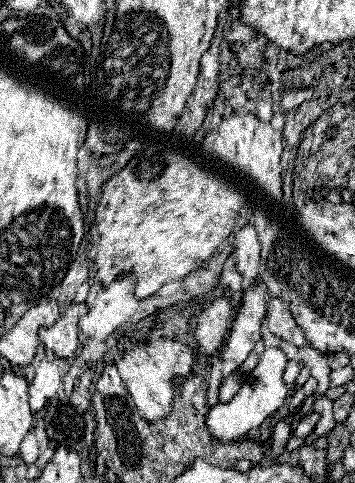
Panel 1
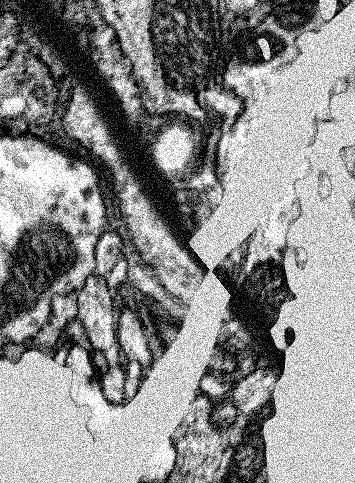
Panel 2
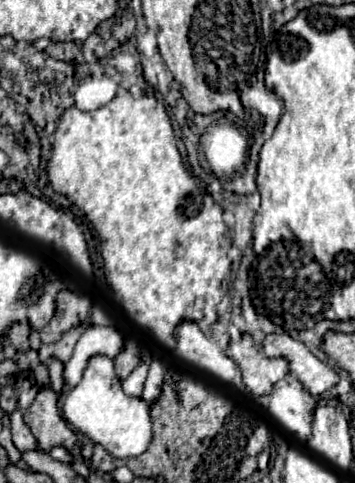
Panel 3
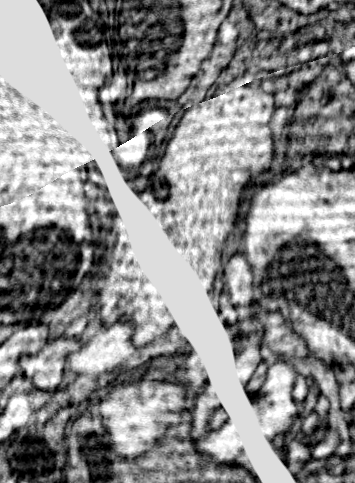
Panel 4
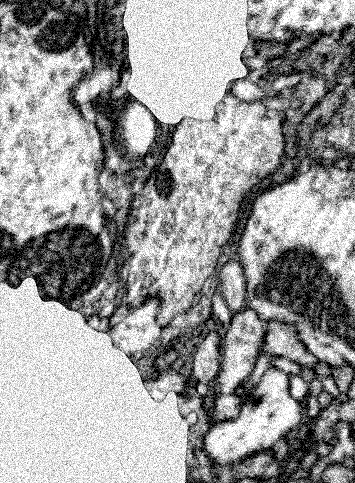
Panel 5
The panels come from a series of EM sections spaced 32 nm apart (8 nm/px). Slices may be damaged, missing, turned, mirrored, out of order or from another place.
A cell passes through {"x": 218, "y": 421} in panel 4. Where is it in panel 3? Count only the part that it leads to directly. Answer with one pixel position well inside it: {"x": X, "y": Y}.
{"x": 133, "y": 386}

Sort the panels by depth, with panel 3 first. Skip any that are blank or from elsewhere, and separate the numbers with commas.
3, 2, 5, 1, 4

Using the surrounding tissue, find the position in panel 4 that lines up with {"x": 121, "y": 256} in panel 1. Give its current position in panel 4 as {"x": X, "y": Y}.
{"x": 126, "y": 297}

